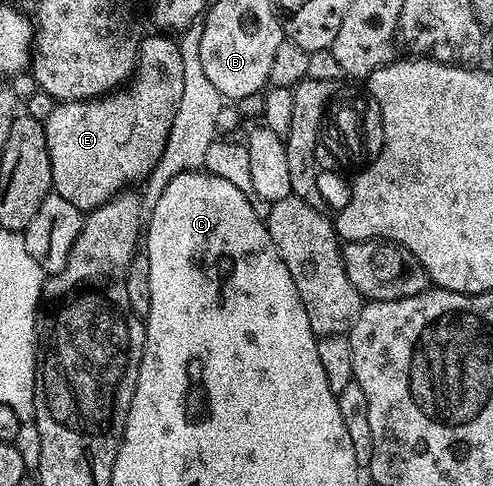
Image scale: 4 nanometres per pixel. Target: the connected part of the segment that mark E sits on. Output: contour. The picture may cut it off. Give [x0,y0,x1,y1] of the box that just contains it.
[43,32,182,212]

